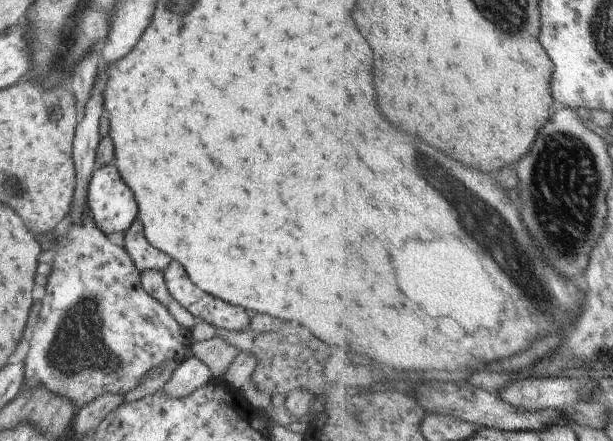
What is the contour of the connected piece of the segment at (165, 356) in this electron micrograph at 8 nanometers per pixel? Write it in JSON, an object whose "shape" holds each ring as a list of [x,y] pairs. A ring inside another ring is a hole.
{"shape":[[[107,68],[98,73],[84,110],[78,115],[72,141],[72,162],[75,172],[73,199],[67,212],[70,222],[66,232],[55,242],[54,251],[48,258],[52,260],[46,292],[38,302],[38,310],[32,324],[32,336],[28,340],[30,348],[23,360],[23,379],[21,390],[47,389],[70,402],[71,409],[77,413],[86,402],[104,392],[123,394],[132,390],[142,376],[152,368],[174,360],[179,363],[186,359],[193,340],[190,331],[183,329],[175,318],[153,296],[142,288],[140,271],[133,265],[128,253],[120,246],[112,244],[106,235],[87,215],[87,186],[95,171],[93,156],[98,136],[98,119],[104,114],[101,88],[107,77]]]}

